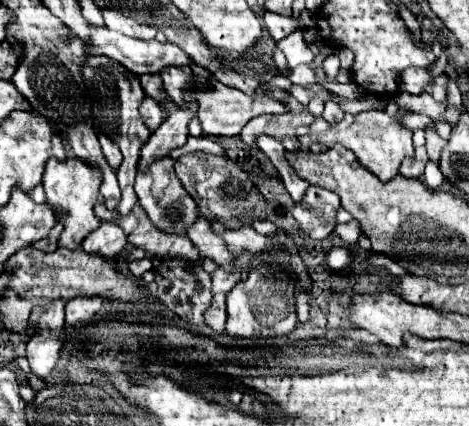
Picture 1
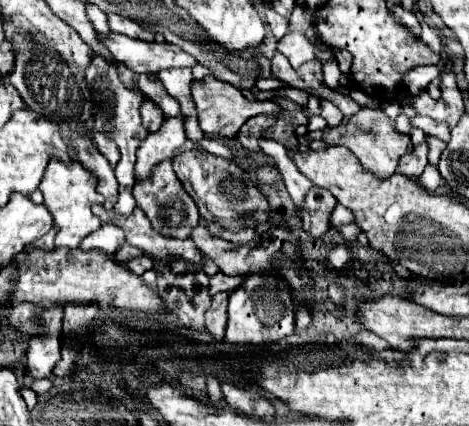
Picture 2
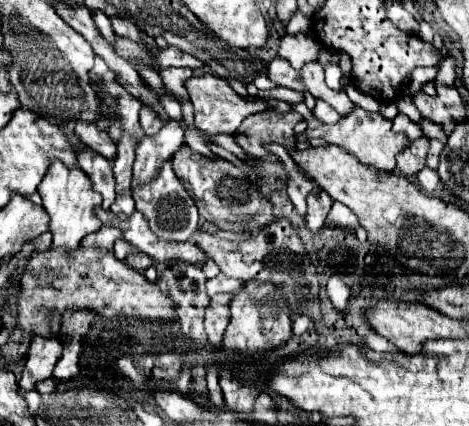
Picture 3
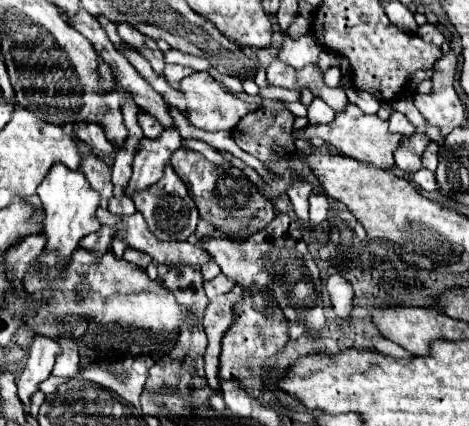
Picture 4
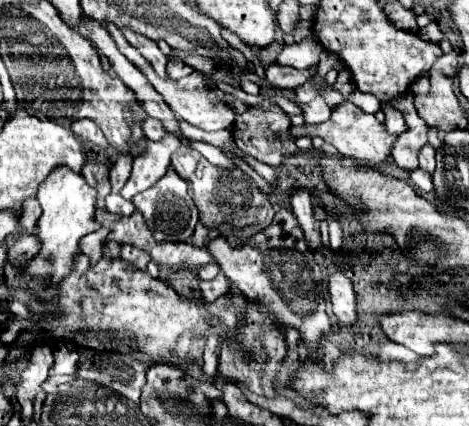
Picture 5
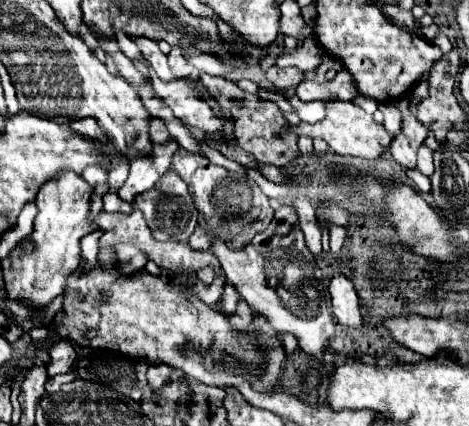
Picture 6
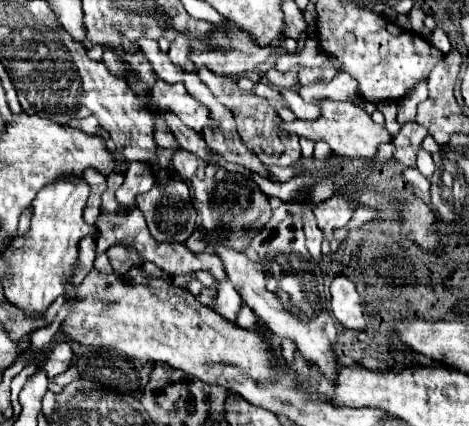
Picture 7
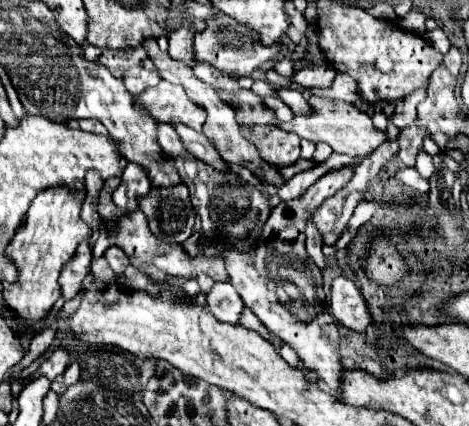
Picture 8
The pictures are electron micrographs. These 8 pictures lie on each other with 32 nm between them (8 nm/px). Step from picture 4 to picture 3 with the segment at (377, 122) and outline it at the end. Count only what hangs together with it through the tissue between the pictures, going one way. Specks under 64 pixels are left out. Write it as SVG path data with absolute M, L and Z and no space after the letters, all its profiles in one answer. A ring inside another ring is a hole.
M358 106L350 114L342 116L336 124L322 124L314 130L306 130L306 138L322 138L328 144L344 148L348 154L356 156L362 164L376 166L378 170L386 172L392 172L396 168L396 152L400 152L408 144L408 138L404 134L392 134L390 120L384 120L378 112L368 114Z

